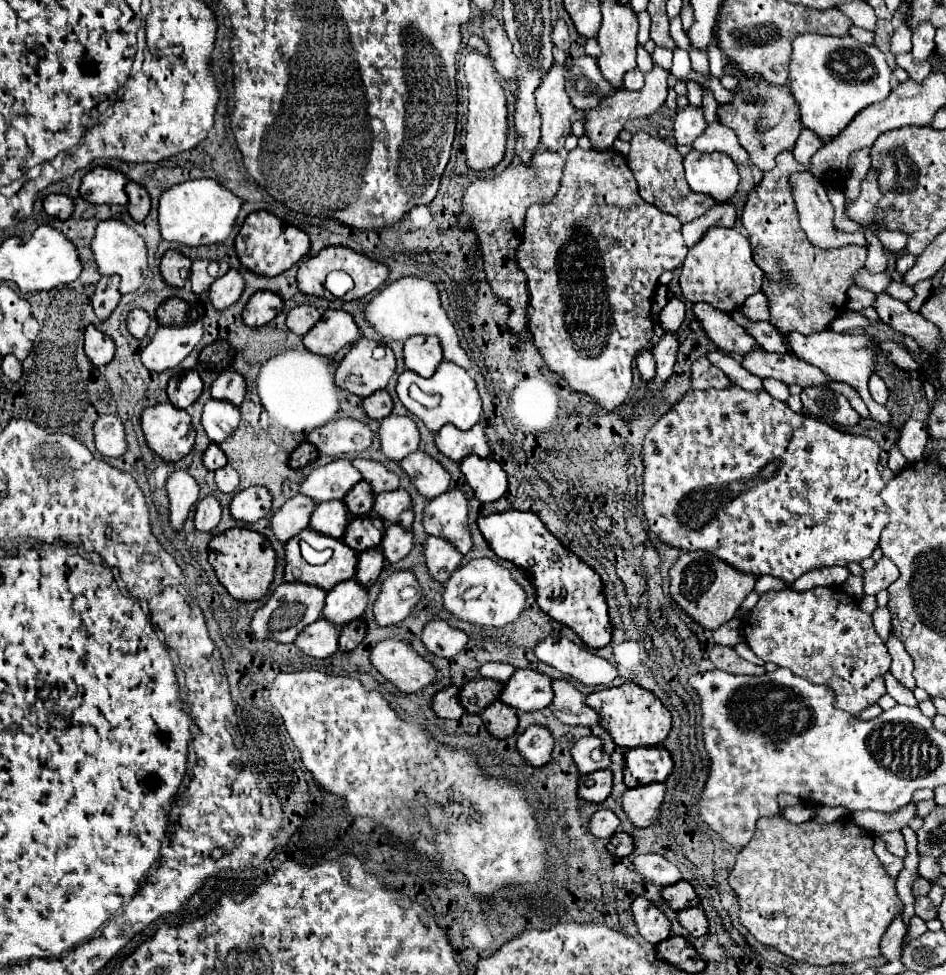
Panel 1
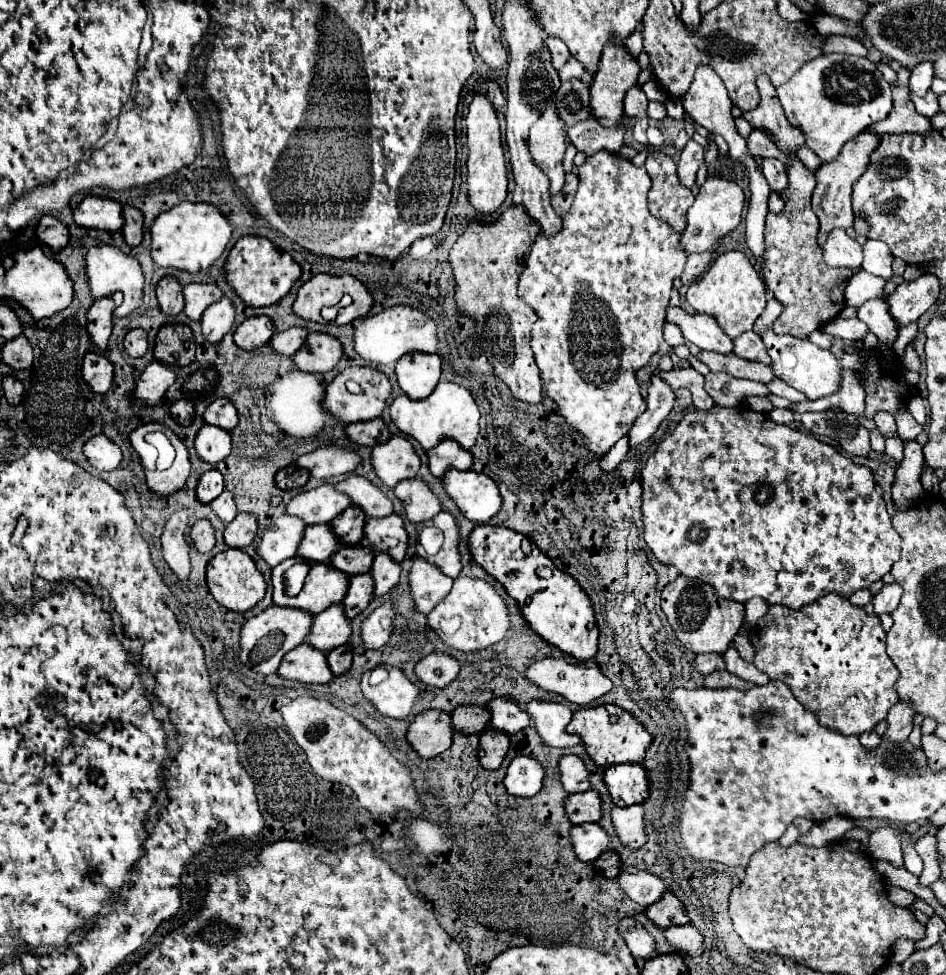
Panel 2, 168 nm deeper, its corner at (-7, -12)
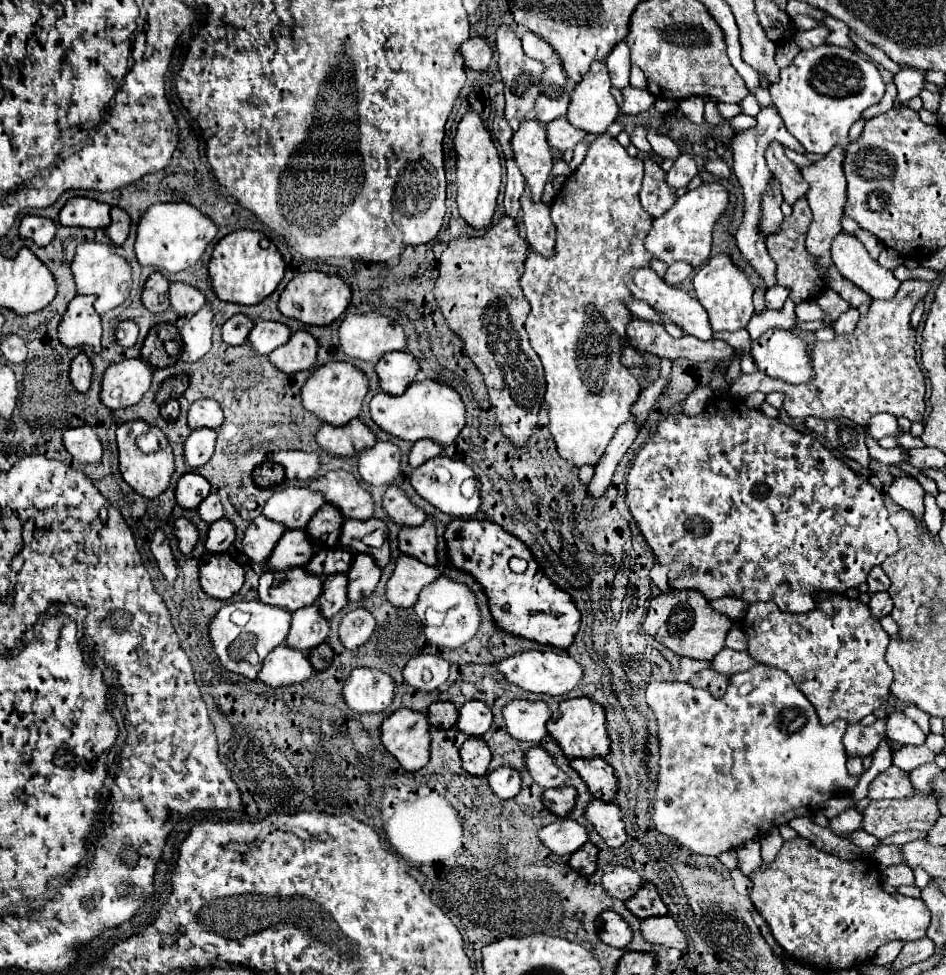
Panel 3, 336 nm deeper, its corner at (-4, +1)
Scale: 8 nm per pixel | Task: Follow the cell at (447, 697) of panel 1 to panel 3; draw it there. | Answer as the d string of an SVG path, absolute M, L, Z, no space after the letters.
M403 707L383 721L381 739L403 769L419 771L429 761L429 727L431 723L425 713Z

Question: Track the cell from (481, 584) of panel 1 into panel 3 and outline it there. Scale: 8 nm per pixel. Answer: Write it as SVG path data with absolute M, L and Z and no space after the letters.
M441 575L437 581L427 585L423 593L419 593L415 611L417 611L419 621L425 625L427 641L439 647L459 647L471 641L481 627L481 611L477 605L475 591L467 583L455 581L447 575Z

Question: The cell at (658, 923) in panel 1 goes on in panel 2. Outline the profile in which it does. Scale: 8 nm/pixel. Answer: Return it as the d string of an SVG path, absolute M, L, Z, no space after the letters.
M622 918L618 922L618 936L626 942L634 958L650 958L656 948L654 938L634 918Z

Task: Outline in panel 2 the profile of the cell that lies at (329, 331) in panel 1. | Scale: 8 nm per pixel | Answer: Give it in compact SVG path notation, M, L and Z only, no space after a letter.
M310 334L304 346L294 354L294 366L302 372L324 374L330 372L342 358L342 346L328 334Z

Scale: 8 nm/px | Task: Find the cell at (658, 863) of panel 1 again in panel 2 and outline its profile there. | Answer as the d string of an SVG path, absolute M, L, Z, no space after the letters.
M634 866L626 868L624 872L618 874L618 884L620 888L626 892L626 896L642 906L650 906L656 900L660 900L660 896L666 892L666 882L660 880L658 876L638 870Z

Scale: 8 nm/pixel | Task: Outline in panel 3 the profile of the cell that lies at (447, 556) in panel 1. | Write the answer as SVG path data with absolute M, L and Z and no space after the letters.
M399 555L397 567L387 583L387 597L395 607L413 607L419 591L441 575L439 567L425 565L409 555Z

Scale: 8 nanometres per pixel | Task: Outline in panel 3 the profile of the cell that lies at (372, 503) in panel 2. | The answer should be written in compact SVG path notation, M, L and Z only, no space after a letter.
M329 471L309 483L309 489L321 491L325 501L335 505L347 519L371 519L375 513L373 497L349 471Z

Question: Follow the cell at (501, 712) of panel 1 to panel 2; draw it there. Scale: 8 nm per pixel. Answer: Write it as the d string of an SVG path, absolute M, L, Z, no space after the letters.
M494 730L482 732L478 752L482 752L482 758L480 758L482 766L486 766L488 770L500 768L504 756L508 752L508 736L502 732L494 732Z

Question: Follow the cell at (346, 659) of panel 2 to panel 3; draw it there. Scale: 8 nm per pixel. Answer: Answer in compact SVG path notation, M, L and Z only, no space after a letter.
M323 643L323 645L315 647L315 649L311 649L309 651L309 661L311 661L311 665L317 671L327 669L333 663L333 649L331 649L331 645L329 643Z

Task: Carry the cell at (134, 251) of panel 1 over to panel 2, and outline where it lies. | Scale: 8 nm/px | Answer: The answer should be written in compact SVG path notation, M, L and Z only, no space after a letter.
M94 246L86 254L86 276L88 276L88 286L90 294L94 300L98 298L108 298L114 292L122 292L124 300L118 308L114 308L112 316L114 318L124 318L130 312L134 312L142 304L142 286L144 286L144 274L140 270L140 264L132 258L122 254L116 246Z

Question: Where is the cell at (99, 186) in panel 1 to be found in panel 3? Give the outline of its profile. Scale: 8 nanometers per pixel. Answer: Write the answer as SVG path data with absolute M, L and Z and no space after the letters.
M71 197L59 213L59 223L69 227L107 227L111 221L111 207L89 197Z

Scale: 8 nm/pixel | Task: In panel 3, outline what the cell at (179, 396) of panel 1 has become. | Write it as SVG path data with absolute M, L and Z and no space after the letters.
M171 399L171 401L167 401L167 403L163 403L163 407L161 407L161 417L165 419L165 421L175 421L177 417L179 417L179 401L177 399Z

